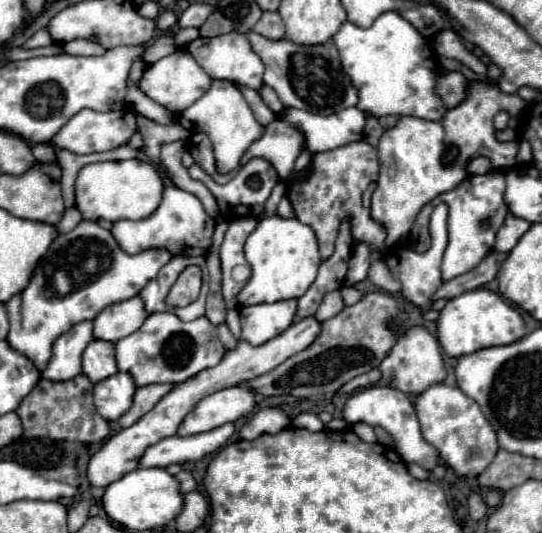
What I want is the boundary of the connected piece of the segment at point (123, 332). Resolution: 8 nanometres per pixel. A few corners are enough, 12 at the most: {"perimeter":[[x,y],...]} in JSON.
{"perimeter":[[140,297],[114,303],[94,319],[94,337],[116,343],[140,329]]}

